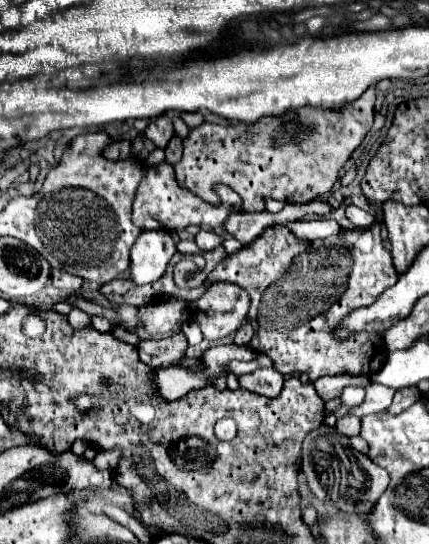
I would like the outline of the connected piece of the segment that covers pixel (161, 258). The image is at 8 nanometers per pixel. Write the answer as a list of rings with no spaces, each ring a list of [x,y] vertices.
[[[143,231],[131,251],[131,279],[135,283],[157,281],[175,253],[175,239],[169,231]]]

